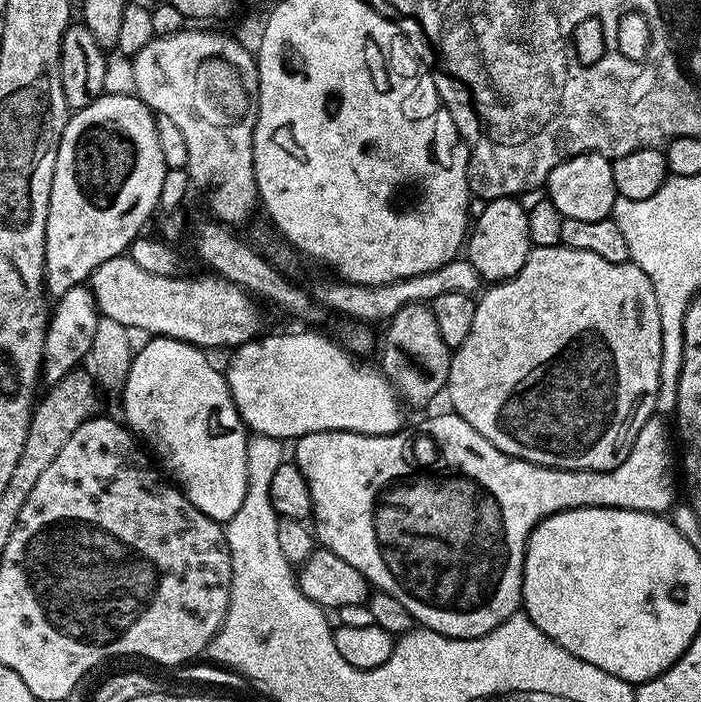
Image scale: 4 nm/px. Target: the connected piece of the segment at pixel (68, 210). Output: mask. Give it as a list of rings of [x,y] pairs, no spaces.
[[[116,92],[99,96],[90,106],[75,109],[64,127],[54,178],[50,186],[50,206],[46,218],[46,258],[44,259],[44,287],[47,295],[59,298],[74,286],[85,283],[102,262],[123,256],[137,236],[145,231],[144,223],[160,206],[162,178],[168,168],[159,145],[156,116],[140,101],[139,96],[123,96]]]

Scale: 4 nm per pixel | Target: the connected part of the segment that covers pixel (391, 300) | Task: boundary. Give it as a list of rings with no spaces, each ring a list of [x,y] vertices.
[[[457,258],[446,262],[446,266],[438,266],[438,270],[430,270],[426,274],[414,274],[414,278],[402,278],[393,284],[382,286],[366,286],[365,284],[349,284],[339,278],[332,280],[316,280],[310,285],[310,291],[320,307],[325,310],[333,308],[336,312],[345,312],[354,320],[365,320],[368,324],[387,325],[388,321],[411,304],[431,305],[438,294],[447,292],[467,292],[476,294],[481,291],[482,281],[478,270],[467,258]]]

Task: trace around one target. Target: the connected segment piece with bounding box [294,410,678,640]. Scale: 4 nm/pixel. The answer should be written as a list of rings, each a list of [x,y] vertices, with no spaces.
[[[445,410],[441,416],[430,417],[428,425],[421,432],[401,430],[385,436],[367,436],[361,432],[311,432],[295,441],[294,463],[302,470],[306,482],[310,486],[312,516],[314,521],[316,520],[314,535],[323,551],[338,554],[338,558],[342,558],[342,562],[350,562],[350,566],[354,566],[354,570],[358,570],[368,579],[368,583],[373,589],[398,598],[398,602],[402,602],[402,606],[406,606],[406,610],[410,610],[412,619],[417,625],[455,640],[473,640],[494,630],[502,622],[506,622],[506,618],[513,616],[521,607],[520,591],[524,581],[524,555],[528,549],[530,534],[541,520],[556,512],[565,512],[567,508],[625,508],[635,512],[664,514],[677,503],[678,460],[677,457],[676,460],[672,457],[674,440],[673,437],[672,440],[668,437],[668,428],[664,424],[667,424],[665,417],[653,414],[644,423],[642,430],[638,430],[638,438],[634,438],[634,446],[627,458],[609,472],[558,470],[508,456],[493,446],[486,438],[482,438],[482,434],[478,434],[478,430],[474,430],[474,426],[470,426],[470,422],[466,422],[451,410]]]

